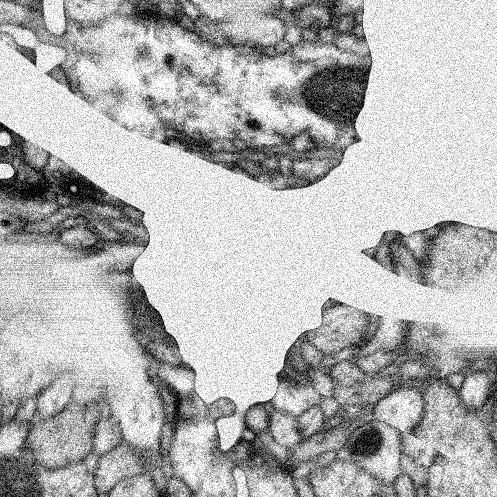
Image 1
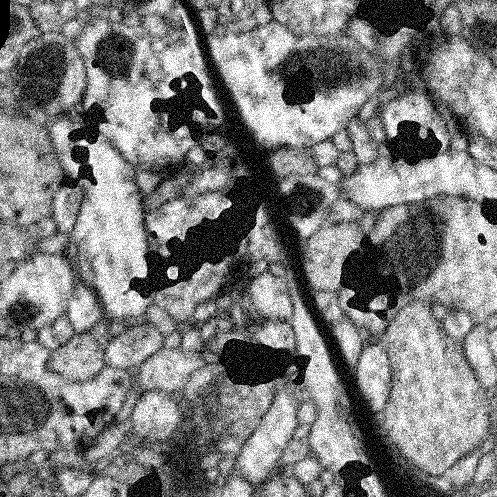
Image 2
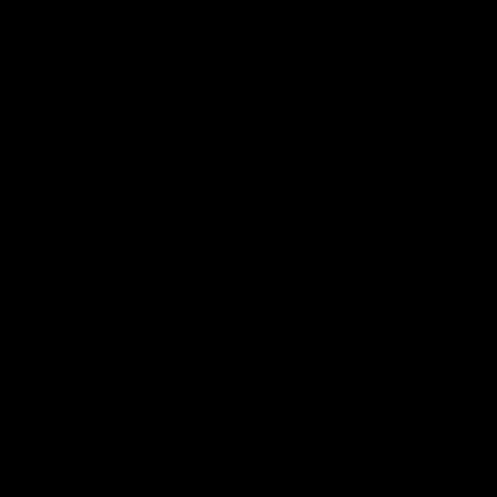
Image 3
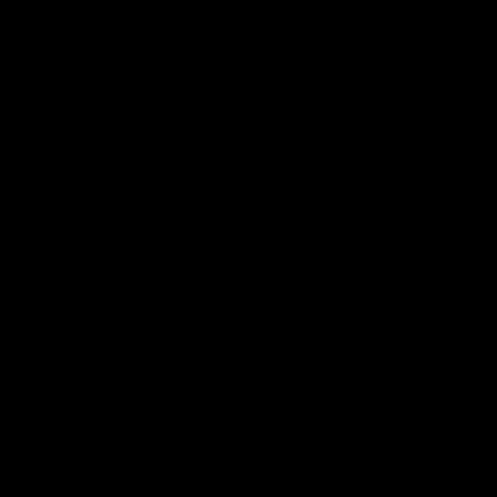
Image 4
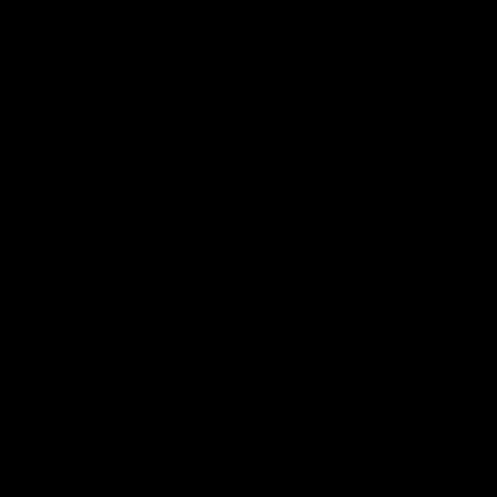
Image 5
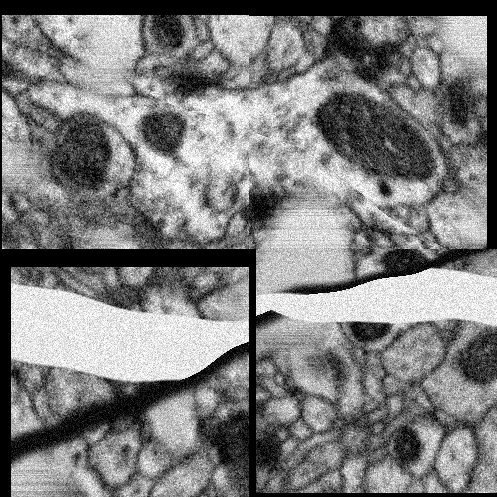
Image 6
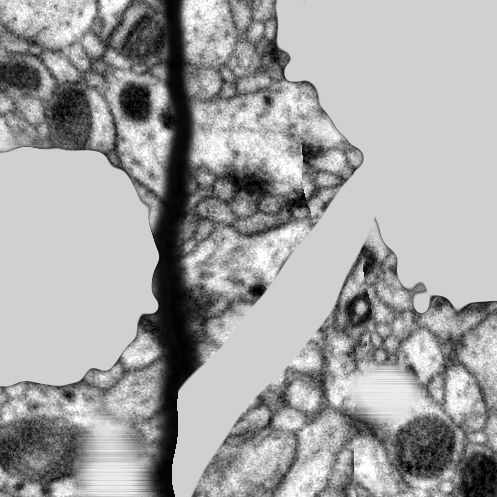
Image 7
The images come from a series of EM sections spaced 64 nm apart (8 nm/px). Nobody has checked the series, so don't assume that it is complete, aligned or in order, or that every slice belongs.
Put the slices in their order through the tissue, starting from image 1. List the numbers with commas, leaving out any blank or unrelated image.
1, 6, 2, 7

